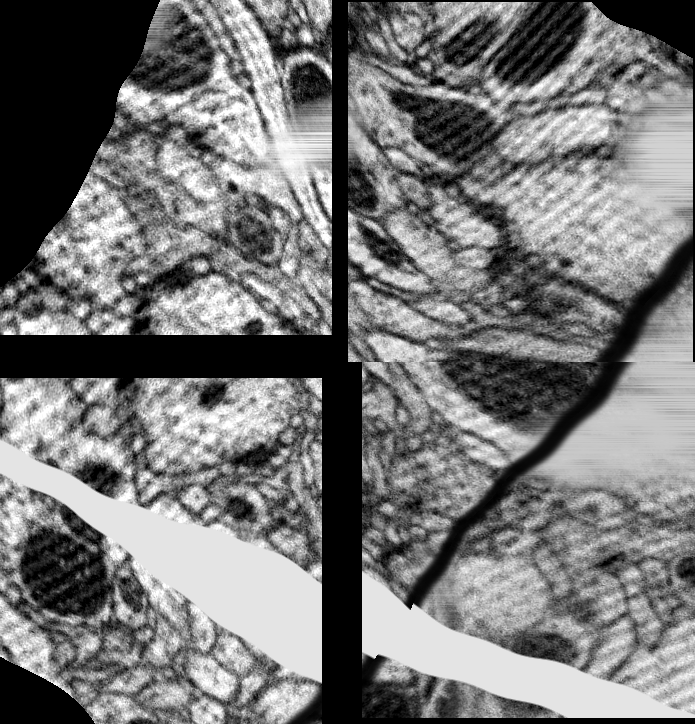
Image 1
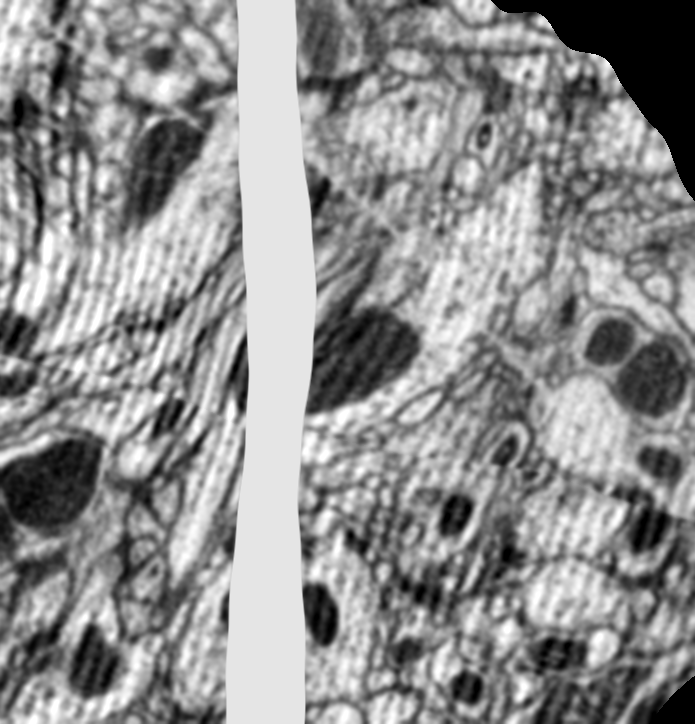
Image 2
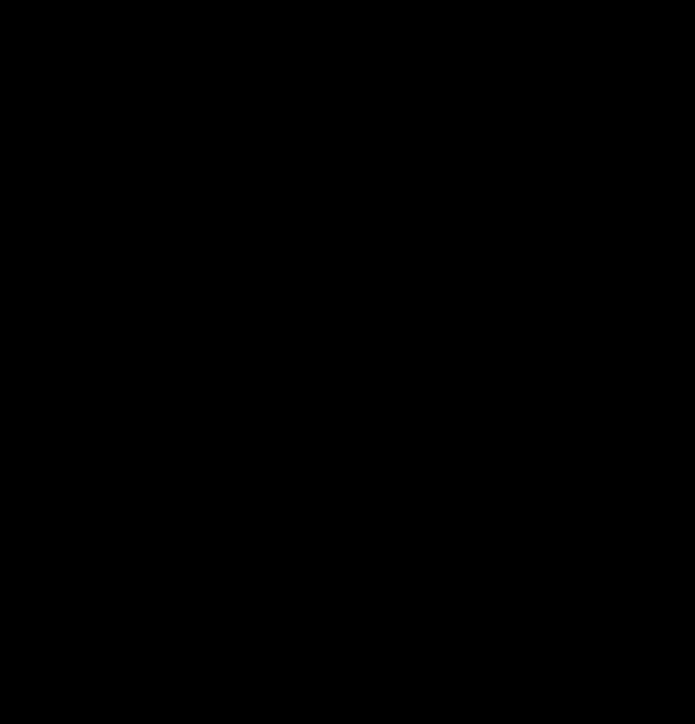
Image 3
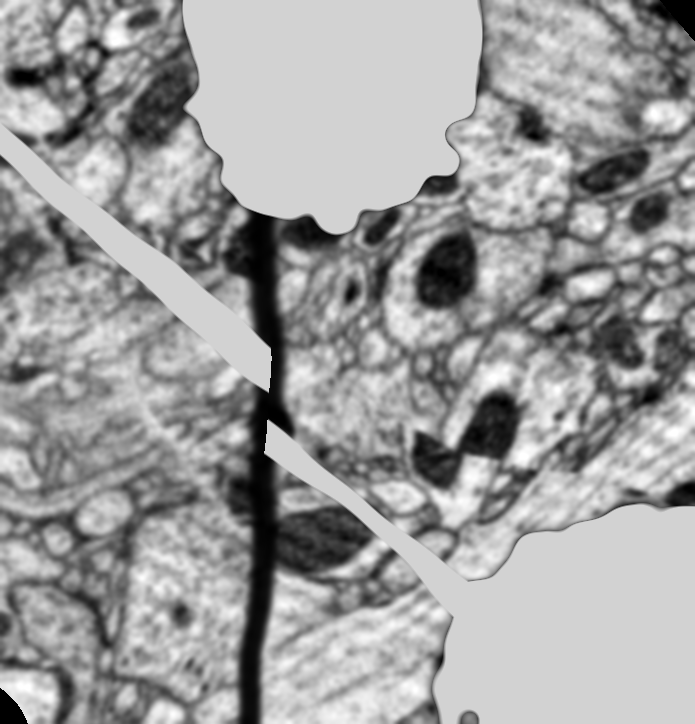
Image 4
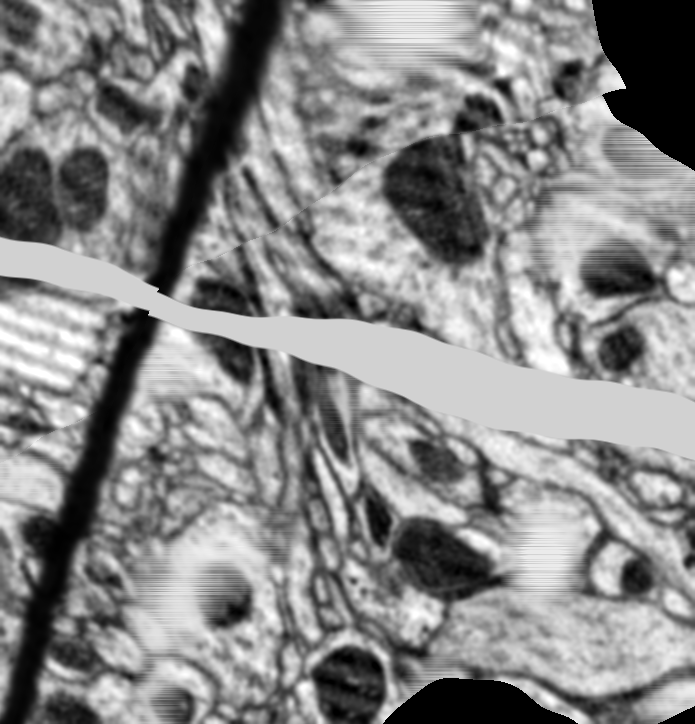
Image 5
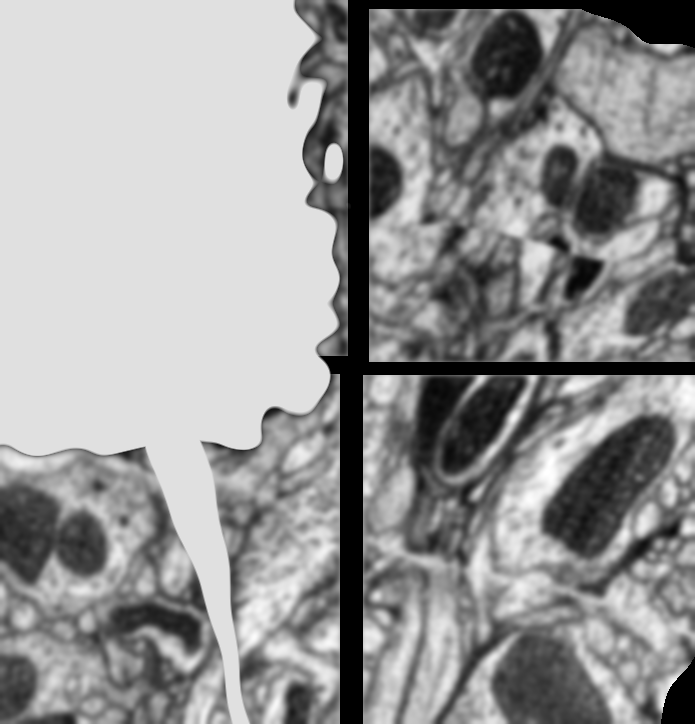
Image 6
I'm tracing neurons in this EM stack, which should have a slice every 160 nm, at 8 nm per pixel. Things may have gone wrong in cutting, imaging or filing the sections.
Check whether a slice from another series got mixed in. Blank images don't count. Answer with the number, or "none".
none

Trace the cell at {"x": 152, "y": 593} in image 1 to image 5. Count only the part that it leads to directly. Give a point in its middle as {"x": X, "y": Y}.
{"x": 123, "y": 652}

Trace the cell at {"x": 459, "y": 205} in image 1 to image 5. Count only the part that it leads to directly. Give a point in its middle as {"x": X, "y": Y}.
{"x": 412, "y": 450}

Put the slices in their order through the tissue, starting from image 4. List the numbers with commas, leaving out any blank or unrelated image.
4, 6, 5, 2, 1

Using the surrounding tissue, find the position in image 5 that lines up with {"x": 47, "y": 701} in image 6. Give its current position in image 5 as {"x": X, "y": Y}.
{"x": 54, "y": 8}

